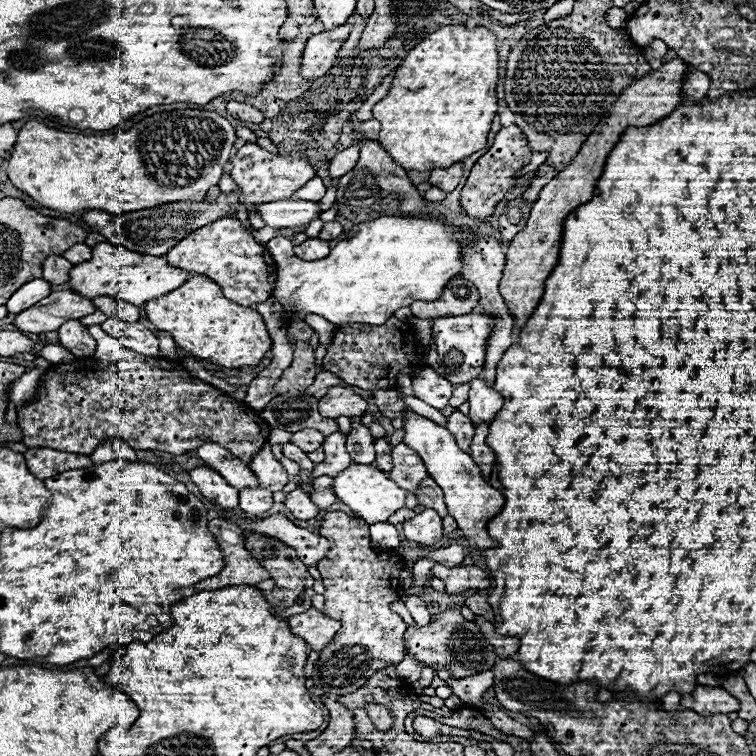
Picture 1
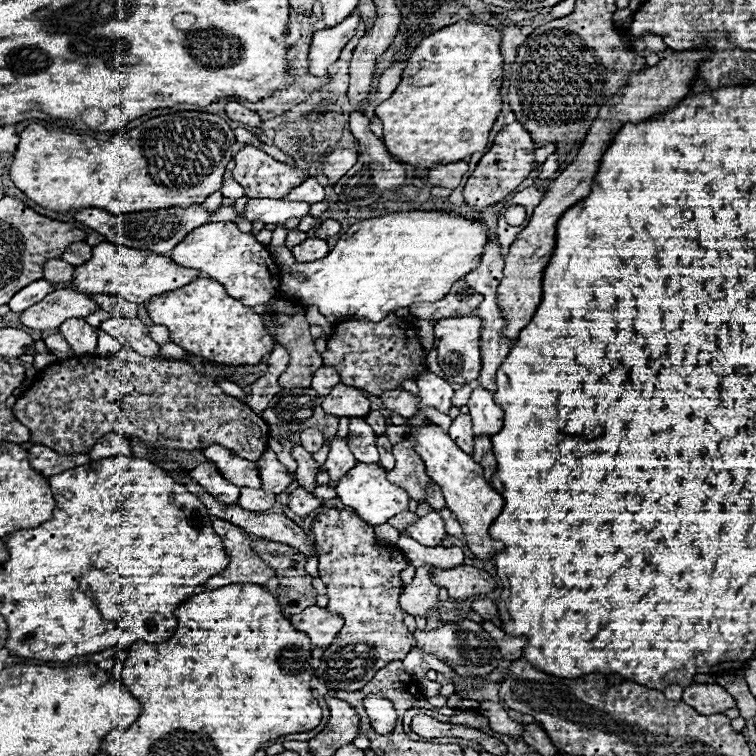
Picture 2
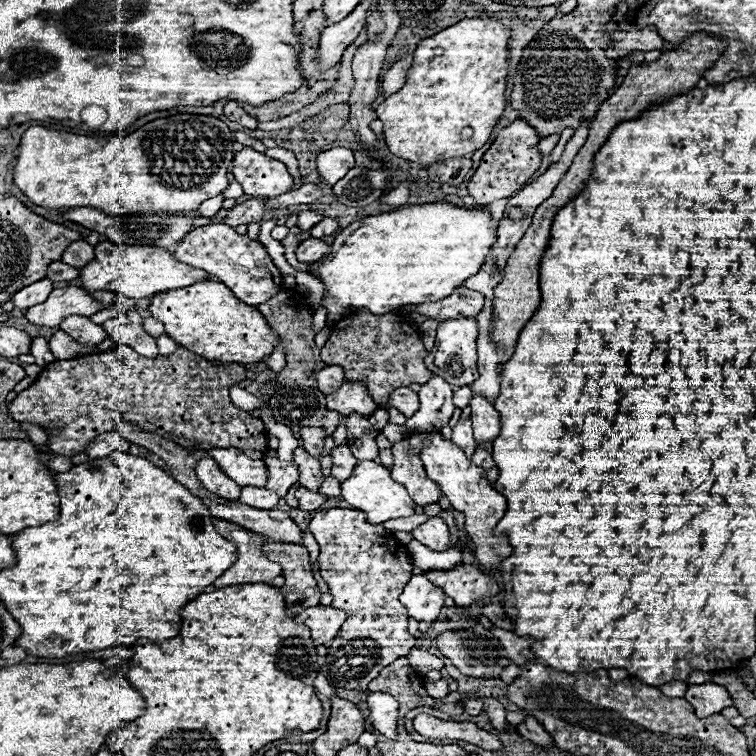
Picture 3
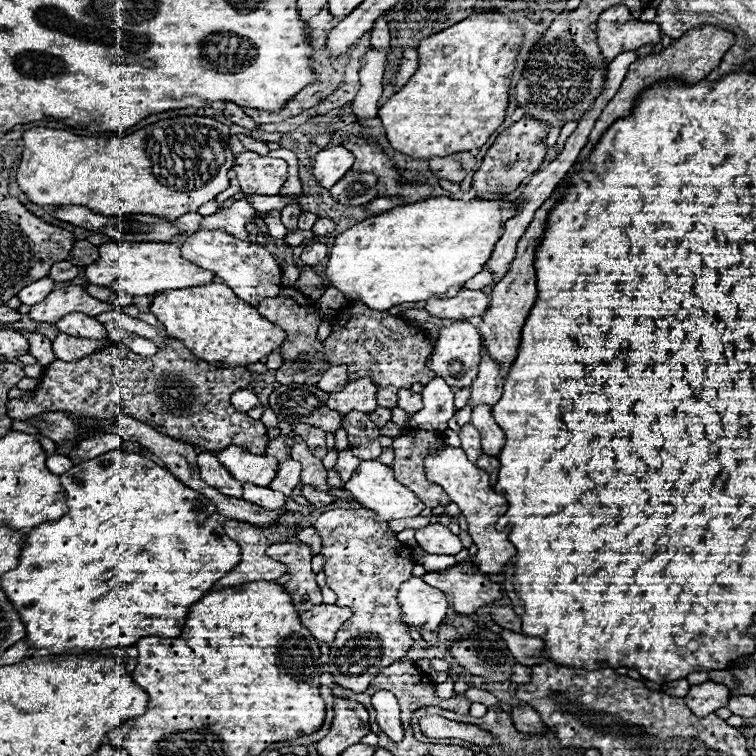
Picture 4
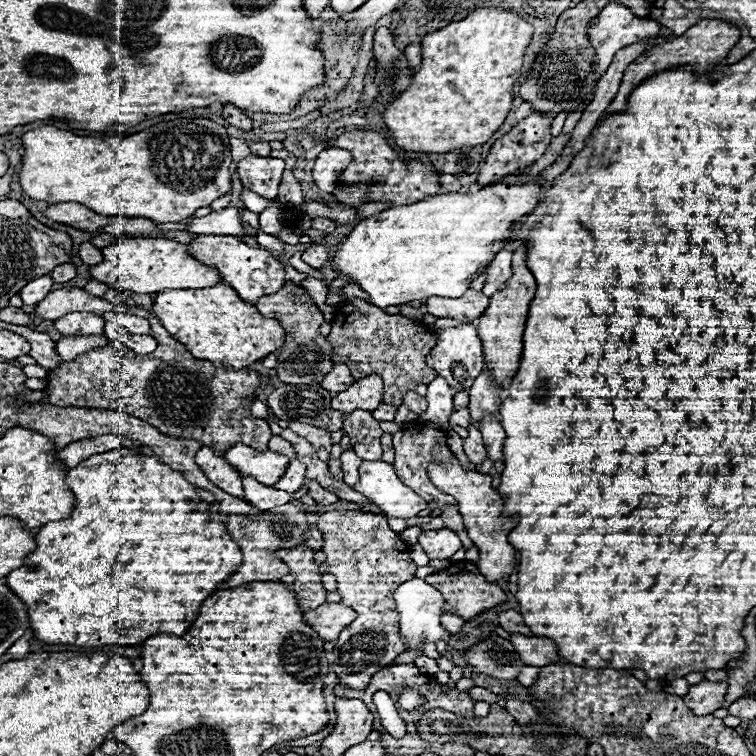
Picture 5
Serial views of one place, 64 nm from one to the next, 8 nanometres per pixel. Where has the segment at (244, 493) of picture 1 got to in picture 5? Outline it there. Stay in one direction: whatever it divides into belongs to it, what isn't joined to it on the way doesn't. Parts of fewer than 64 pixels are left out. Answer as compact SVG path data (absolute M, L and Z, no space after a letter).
M244 476L244 500L258 510L270 510L278 504L286 504L292 500L292 494L276 490L274 486L266 486L252 476Z

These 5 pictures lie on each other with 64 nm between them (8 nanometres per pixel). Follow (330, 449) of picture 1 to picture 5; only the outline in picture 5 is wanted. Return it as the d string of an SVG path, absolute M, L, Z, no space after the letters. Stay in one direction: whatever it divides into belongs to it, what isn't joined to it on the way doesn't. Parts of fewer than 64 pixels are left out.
M346 450L342 456L342 470L344 470L344 480L346 484L358 484L358 468L362 464L362 458L358 458L352 450Z

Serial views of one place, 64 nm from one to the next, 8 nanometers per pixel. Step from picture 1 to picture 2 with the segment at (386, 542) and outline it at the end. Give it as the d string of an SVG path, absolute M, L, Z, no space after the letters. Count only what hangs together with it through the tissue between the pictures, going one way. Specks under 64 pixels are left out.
M380 524L376 526L376 536L378 540L382 540L382 544L396 544L400 538L400 532L388 524Z

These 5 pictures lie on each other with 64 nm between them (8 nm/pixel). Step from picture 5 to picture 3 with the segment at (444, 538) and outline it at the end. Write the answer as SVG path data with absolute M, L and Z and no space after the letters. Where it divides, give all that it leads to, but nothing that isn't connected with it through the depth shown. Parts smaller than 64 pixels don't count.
M434 516L426 524L414 528L414 538L420 544L424 544L424 546L428 546L430 550L436 550L436 552L444 552L444 550L452 548L450 530L440 516Z

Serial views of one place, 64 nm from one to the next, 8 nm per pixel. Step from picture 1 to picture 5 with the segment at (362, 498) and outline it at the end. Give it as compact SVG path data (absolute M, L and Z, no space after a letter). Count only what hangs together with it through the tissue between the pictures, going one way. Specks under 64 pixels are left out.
M382 460L362 462L360 482L354 486L372 504L376 504L388 518L408 520L426 510L426 500L422 500L410 486L406 486L394 472L394 466Z

